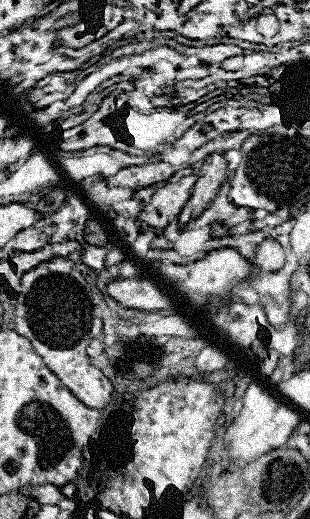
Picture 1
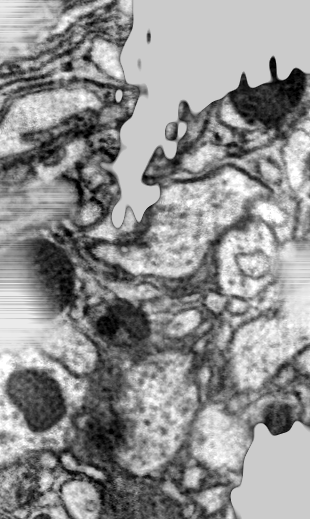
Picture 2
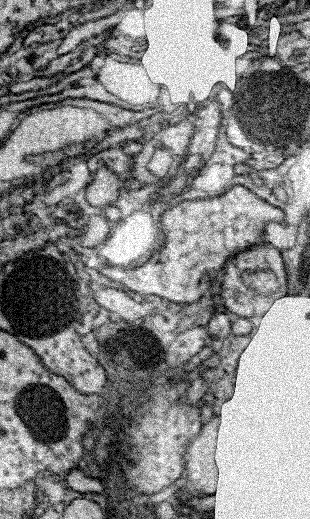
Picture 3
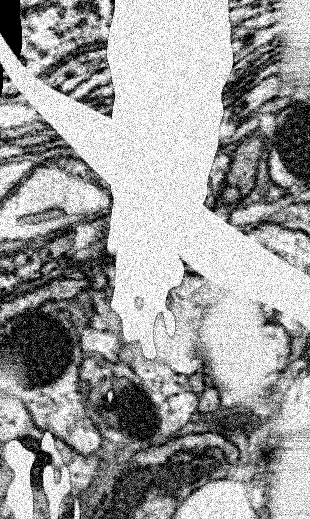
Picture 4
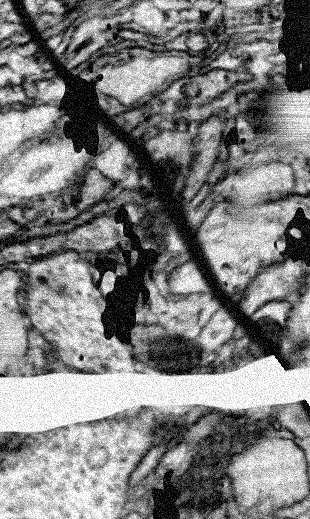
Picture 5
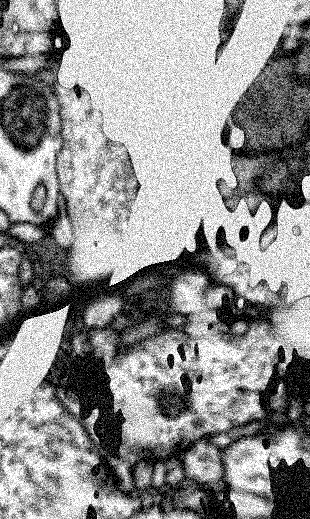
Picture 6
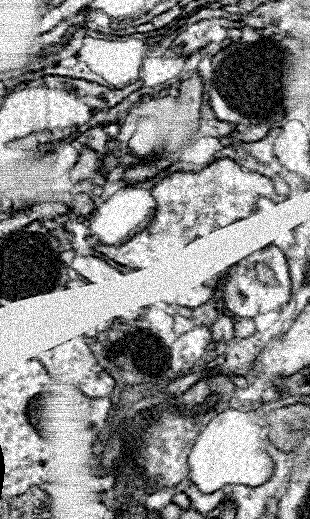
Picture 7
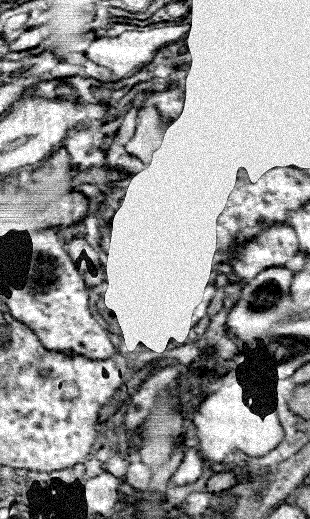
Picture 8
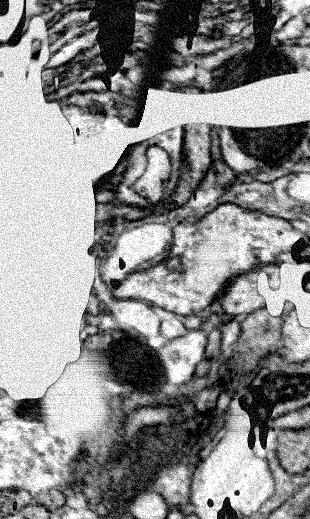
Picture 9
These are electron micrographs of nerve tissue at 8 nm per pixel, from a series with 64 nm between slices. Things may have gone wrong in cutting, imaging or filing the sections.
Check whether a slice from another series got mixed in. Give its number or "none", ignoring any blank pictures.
6

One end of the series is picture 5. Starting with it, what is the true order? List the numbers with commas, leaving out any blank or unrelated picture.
5, 8, 9, 4, 7, 3, 2, 1

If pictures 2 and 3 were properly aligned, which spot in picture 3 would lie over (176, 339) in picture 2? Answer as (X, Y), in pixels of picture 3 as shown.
(179, 359)

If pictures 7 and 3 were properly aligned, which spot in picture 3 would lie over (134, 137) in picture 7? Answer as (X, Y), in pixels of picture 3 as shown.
(152, 162)

